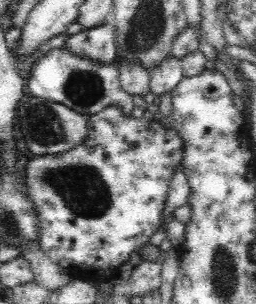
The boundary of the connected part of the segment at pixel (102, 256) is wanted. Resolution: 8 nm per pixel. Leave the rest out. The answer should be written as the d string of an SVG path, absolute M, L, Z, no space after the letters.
M111 104L109 107L105 107L103 111L91 115L87 119L88 130L86 131L85 139L79 145L60 154L35 156L26 163L24 194L30 201L33 213L36 215L36 224L39 232L38 246L41 248L41 252L52 263L67 268L74 272L75 275L87 277L88 280L97 282L99 280L113 280L121 263L127 261L128 256L133 252L137 252L142 245L149 243L151 235L160 229L160 217L164 208L169 179L174 170L177 168L180 169L184 149L181 138L176 134L174 129L165 130L160 125L156 126L155 123L148 122L143 118L135 119L132 116L126 117L122 113L121 104Z

